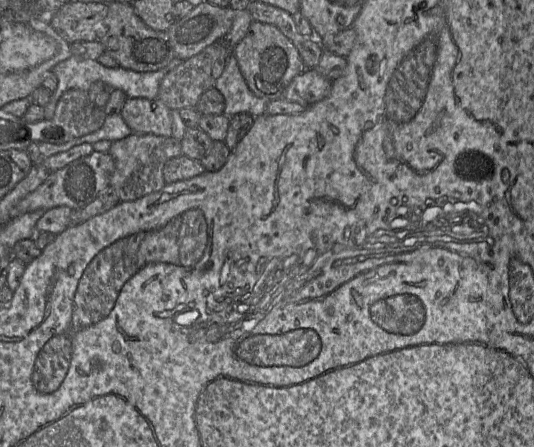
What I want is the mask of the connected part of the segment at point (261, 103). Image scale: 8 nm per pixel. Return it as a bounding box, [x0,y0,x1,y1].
[214,51,270,118]

